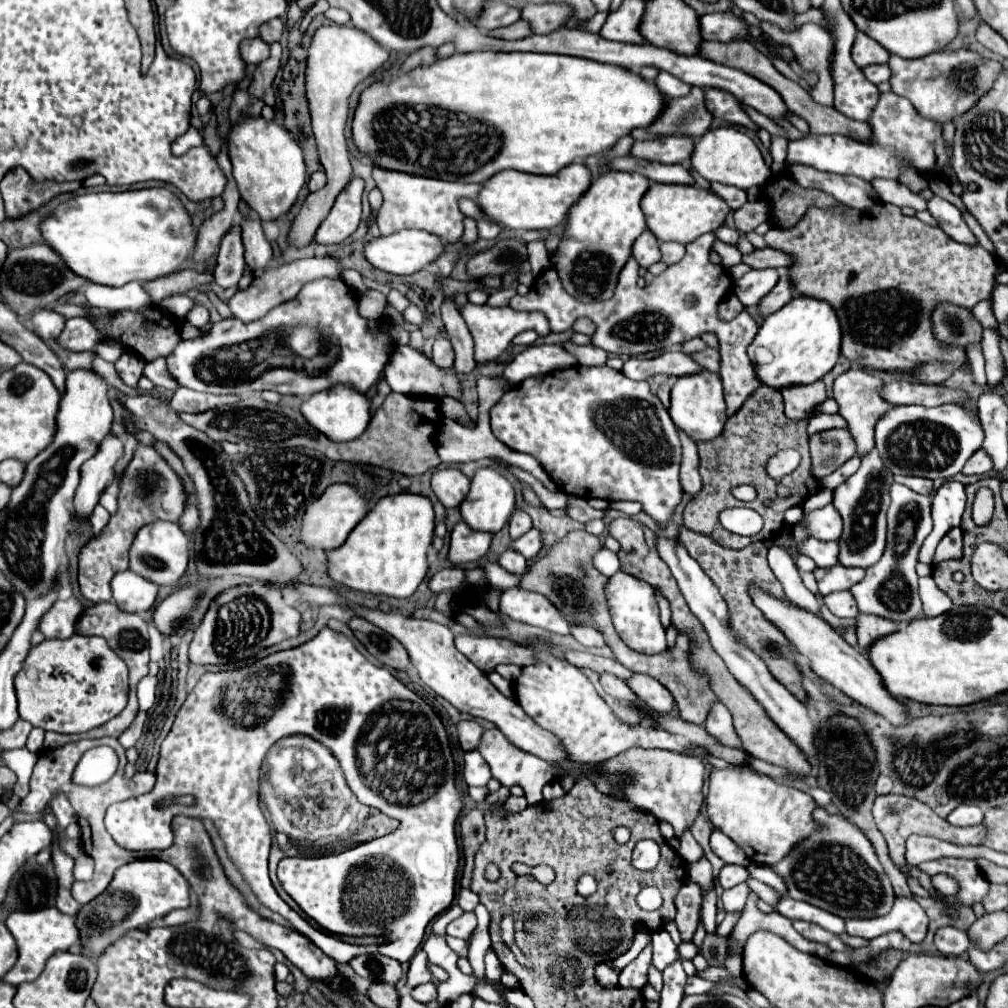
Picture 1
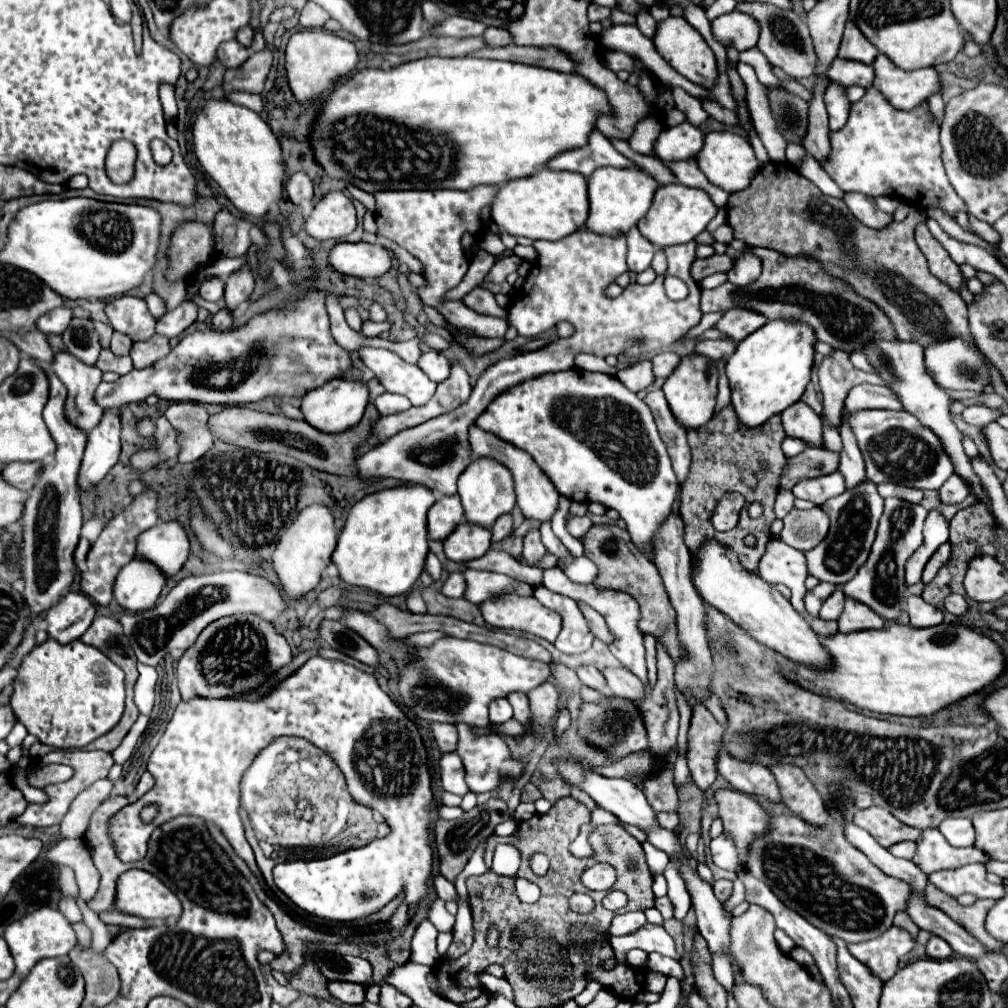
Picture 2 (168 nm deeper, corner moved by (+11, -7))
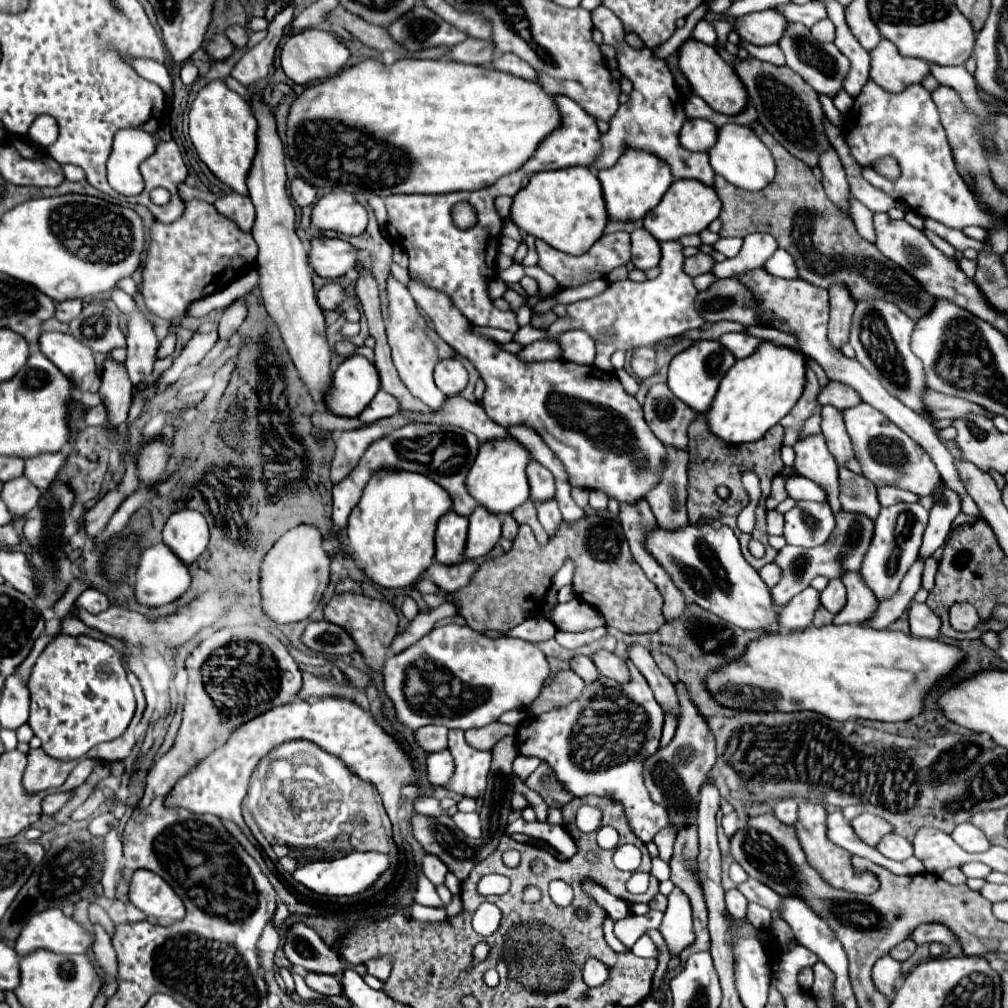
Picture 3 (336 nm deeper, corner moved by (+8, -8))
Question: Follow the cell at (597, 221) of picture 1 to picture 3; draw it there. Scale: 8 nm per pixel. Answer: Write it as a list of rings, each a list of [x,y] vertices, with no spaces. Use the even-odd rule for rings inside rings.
[[[627,151],[613,167],[601,169],[597,177],[603,187],[603,199],[605,199],[605,207],[611,221],[643,219],[645,213],[651,211],[661,201],[663,193],[673,183],[669,165],[647,151]]]

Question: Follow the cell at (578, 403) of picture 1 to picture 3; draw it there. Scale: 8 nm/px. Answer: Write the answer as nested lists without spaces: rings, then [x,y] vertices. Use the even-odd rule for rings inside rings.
[[[417,281],[409,283],[409,293],[417,301],[417,305],[429,315],[439,337],[447,341],[457,353],[467,357],[481,373],[487,385],[483,393],[483,409],[487,417],[505,429],[515,425],[525,425],[529,429],[535,429],[537,435],[541,435],[541,439],[551,447],[551,451],[555,451],[557,459],[563,463],[569,475],[569,483],[573,487],[599,489],[609,499],[617,499],[623,505],[623,503],[637,503],[639,499],[645,499],[647,491],[651,491],[651,487],[659,483],[667,463],[667,449],[651,431],[637,399],[625,393],[623,385],[613,373],[601,371],[597,367],[569,363],[569,361],[521,363],[517,355],[499,349],[495,341],[471,333],[469,331],[471,323],[451,305],[447,295],[433,291]]]

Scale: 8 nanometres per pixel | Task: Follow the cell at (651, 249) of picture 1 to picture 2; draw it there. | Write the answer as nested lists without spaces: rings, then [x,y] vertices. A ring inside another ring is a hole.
[[[630,228],[626,238],[628,238],[628,268],[632,272],[644,272],[654,258],[656,246],[652,242],[648,242],[638,232],[638,228]]]

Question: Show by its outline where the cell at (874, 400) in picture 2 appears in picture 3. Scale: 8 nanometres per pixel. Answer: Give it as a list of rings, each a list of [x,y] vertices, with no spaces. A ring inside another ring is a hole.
[[[829,381],[827,387],[823,387],[819,393],[819,403],[833,405],[837,409],[849,409],[849,407],[859,405],[861,399],[859,399],[859,395],[855,395],[855,391],[851,391],[851,387]]]

